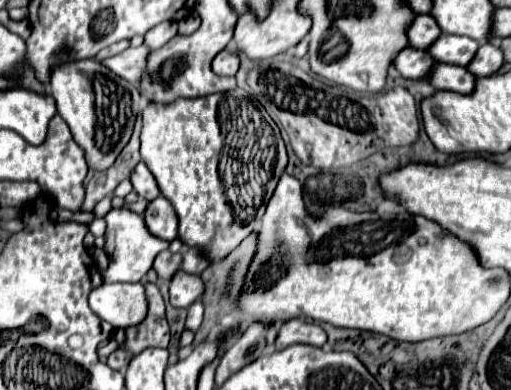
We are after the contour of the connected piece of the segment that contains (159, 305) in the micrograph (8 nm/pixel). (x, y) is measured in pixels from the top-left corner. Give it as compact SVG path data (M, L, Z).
M146 282L144 288L148 298L148 314L140 324L126 328L126 348L134 354L146 348L168 348L168 342L170 342L164 298L160 296L160 290L156 284Z

